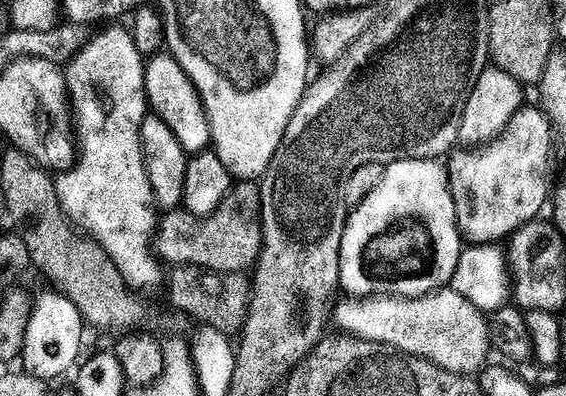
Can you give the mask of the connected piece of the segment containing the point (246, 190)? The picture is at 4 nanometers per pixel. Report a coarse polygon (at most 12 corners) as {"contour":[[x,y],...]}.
{"contour":[[233,185],[205,215],[170,210],[156,256],[245,273],[263,250],[262,188]]}

